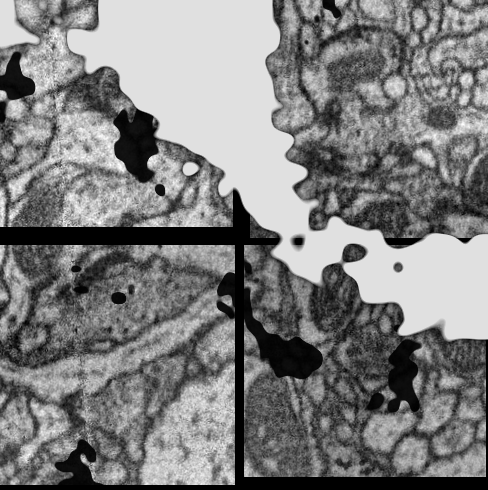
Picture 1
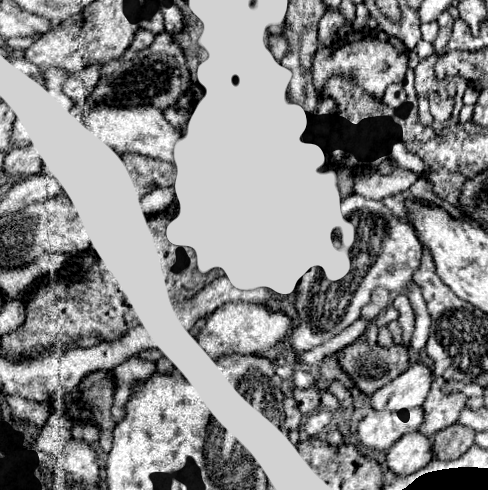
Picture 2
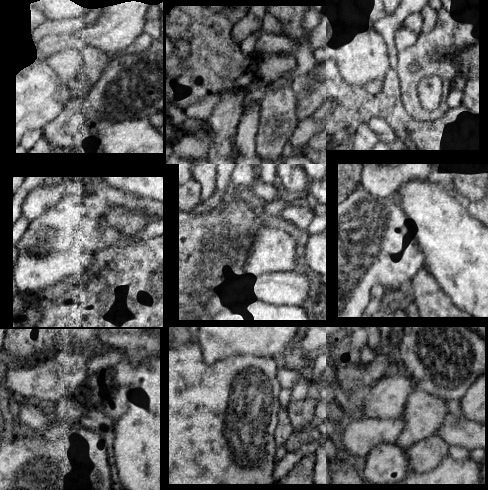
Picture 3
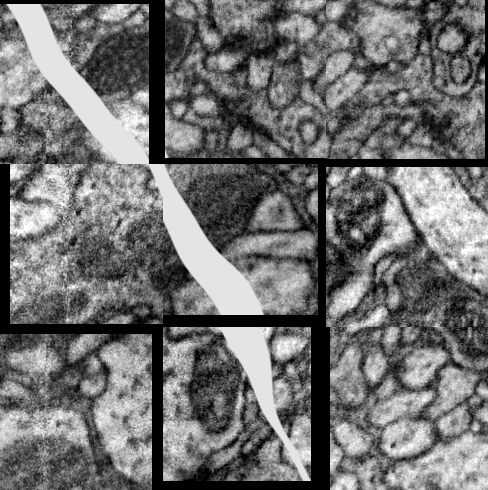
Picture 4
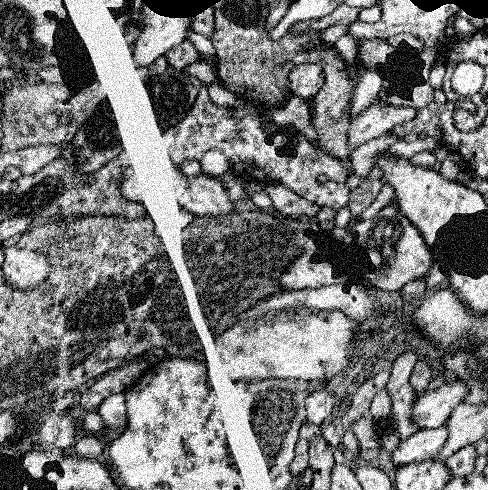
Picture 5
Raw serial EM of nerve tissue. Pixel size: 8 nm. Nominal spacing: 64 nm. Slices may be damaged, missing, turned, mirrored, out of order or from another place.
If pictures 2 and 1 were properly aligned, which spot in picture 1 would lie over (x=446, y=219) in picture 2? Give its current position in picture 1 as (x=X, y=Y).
(x=455, y=204)

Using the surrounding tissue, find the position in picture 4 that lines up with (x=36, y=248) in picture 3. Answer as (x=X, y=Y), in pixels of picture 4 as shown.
(x=25, y=204)

